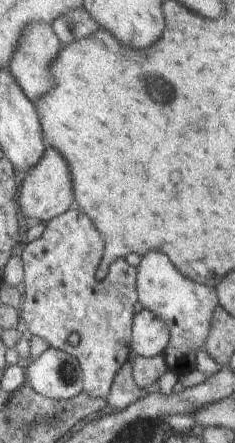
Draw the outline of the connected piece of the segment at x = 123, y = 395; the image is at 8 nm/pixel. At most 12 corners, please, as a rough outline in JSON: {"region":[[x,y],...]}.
{"region":[[132,362],[117,370],[106,401],[124,410],[144,394],[134,380]]}

